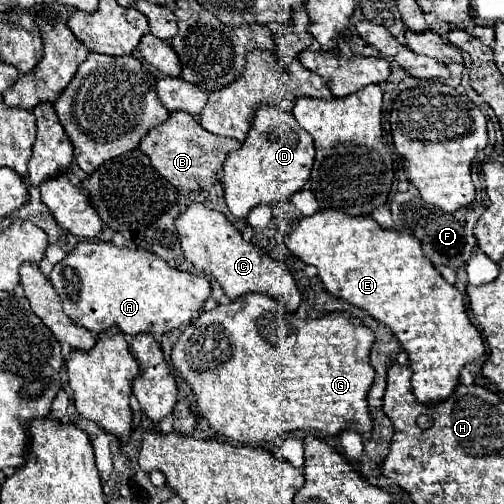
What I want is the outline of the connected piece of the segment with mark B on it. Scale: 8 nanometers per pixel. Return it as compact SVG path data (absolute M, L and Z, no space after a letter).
M170 113L168 121L152 129L140 143L140 151L152 161L152 167L176 189L184 193L198 193L210 189L218 181L224 159L230 151L236 151L240 143L236 139L218 137L200 127L190 113Z

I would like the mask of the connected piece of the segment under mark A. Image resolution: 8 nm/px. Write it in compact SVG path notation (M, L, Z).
M100 241L78 243L78 247L72 253L68 253L60 263L56 263L50 281L62 299L64 313L72 321L84 325L94 337L98 337L102 331L110 327L116 327L120 333L130 337L138 333L150 333L154 337L160 337L172 329L182 329L192 319L192 315L198 309L202 309L204 301L210 297L212 291L206 277L172 269L164 259L156 257L150 251L116 247L112 243Z

